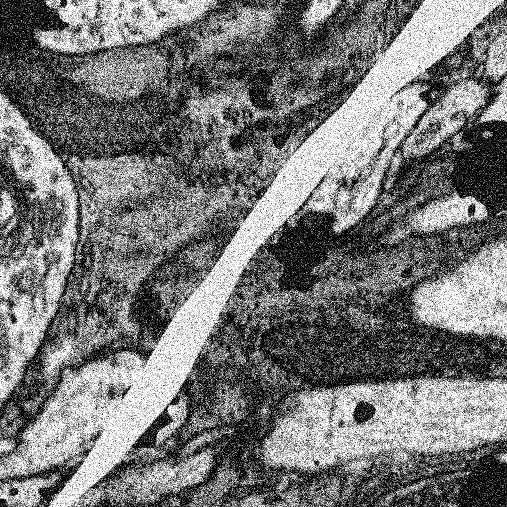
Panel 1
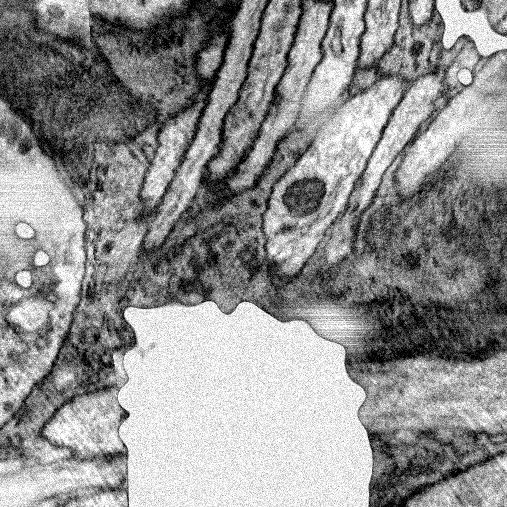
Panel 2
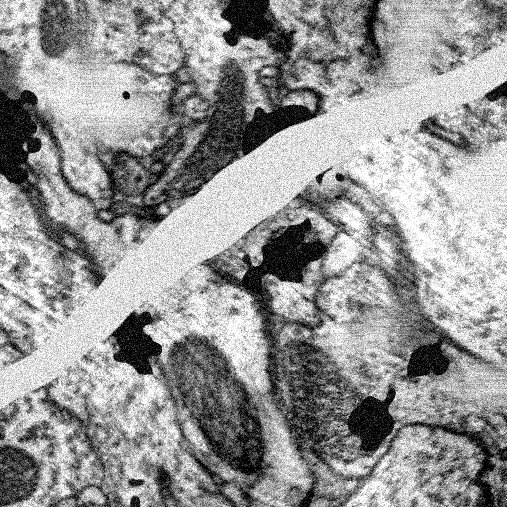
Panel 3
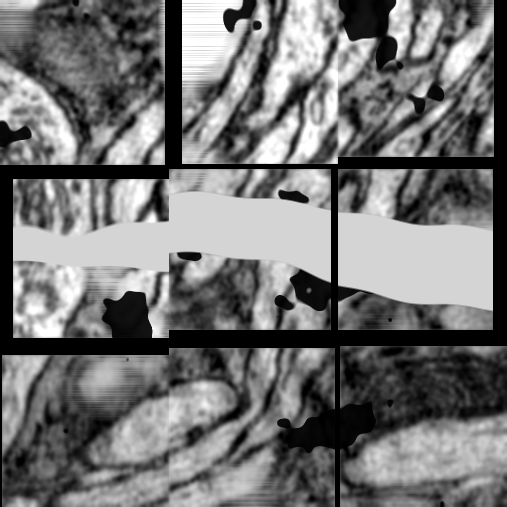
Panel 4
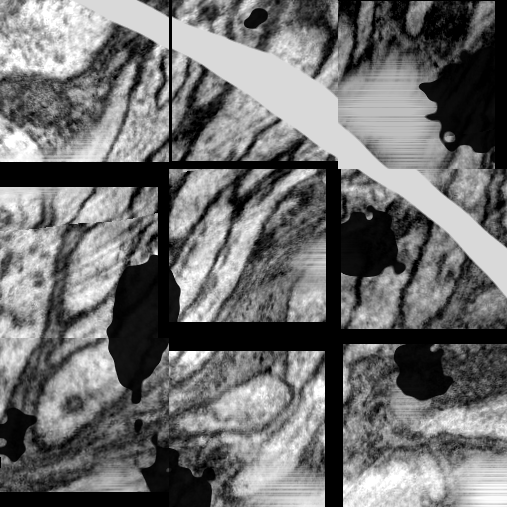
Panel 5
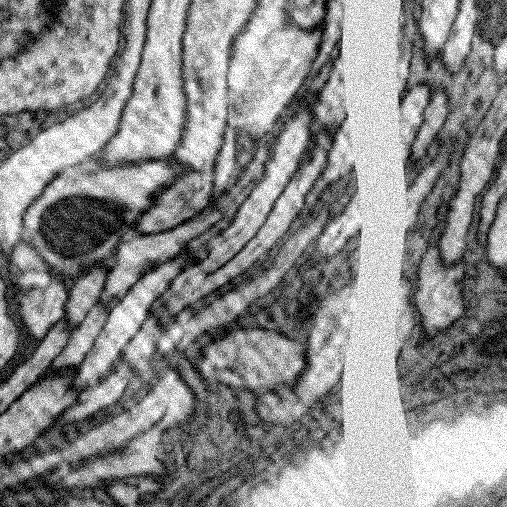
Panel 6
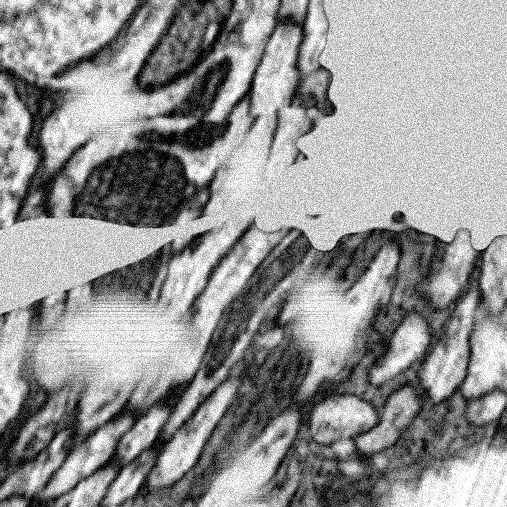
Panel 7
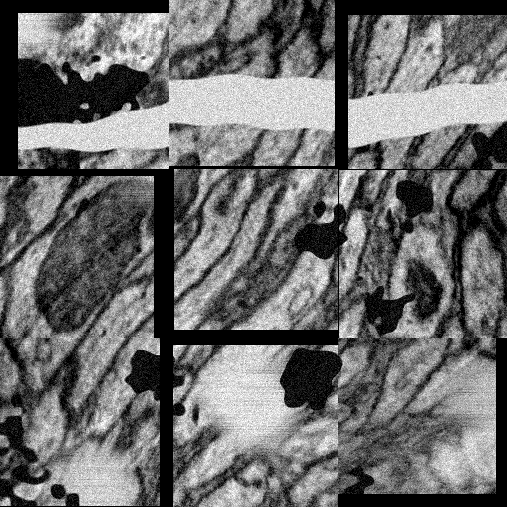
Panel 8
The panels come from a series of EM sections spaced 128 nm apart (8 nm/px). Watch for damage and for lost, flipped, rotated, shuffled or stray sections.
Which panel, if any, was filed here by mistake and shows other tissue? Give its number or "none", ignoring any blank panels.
3

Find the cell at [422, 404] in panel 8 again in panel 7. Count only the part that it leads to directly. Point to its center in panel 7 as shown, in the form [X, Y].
[499, 364]

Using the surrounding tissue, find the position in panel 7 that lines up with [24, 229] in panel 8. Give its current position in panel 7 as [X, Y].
[34, 179]

